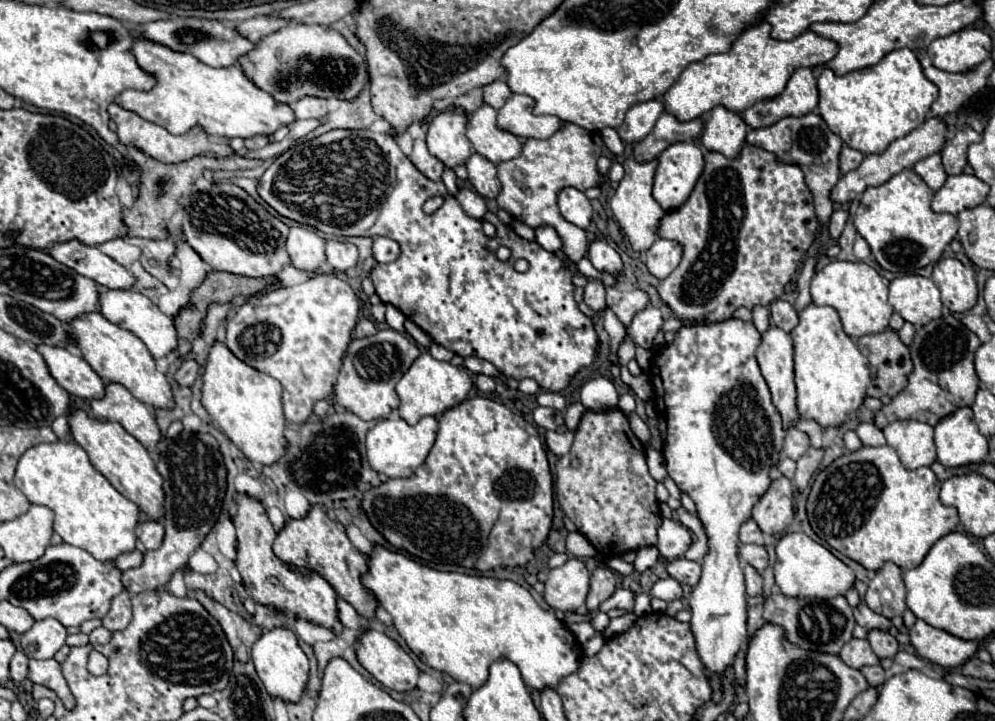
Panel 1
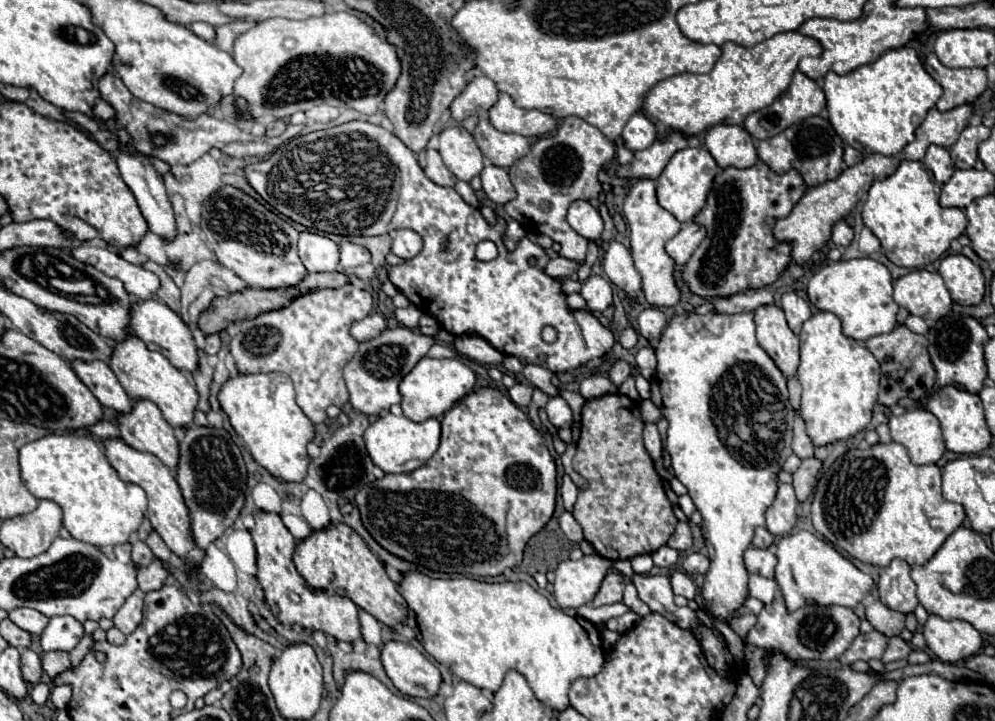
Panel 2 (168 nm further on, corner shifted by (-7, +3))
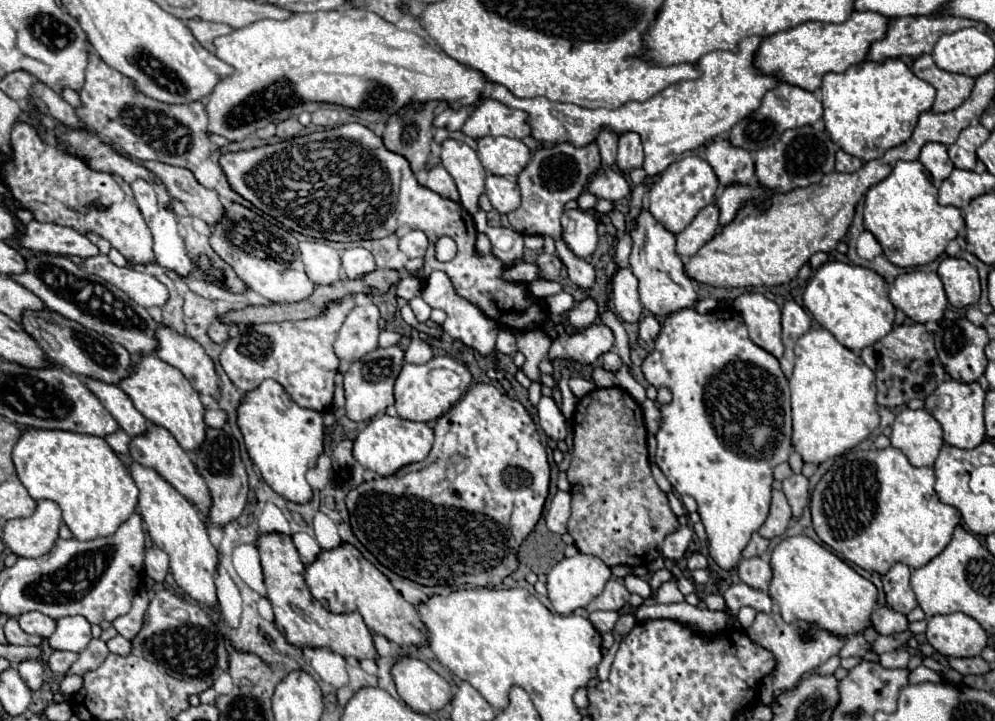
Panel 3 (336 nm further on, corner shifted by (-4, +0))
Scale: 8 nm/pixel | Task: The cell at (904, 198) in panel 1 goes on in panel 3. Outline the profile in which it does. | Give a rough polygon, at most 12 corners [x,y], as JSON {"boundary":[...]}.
{"boundary":[[919,160],[866,192],[864,226],[886,258],[934,262],[960,234],[956,206]]}

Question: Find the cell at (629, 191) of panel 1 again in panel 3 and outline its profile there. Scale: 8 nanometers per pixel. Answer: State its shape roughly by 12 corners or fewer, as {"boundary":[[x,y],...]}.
{"boundary":[[646,208],[634,218],[630,268],[654,316],[696,304],[676,236]]}

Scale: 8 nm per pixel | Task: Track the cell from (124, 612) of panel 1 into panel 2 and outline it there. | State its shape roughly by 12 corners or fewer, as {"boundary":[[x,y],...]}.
{"boundary":[[137,589],[113,617],[125,635],[133,633],[143,617],[145,593]]}

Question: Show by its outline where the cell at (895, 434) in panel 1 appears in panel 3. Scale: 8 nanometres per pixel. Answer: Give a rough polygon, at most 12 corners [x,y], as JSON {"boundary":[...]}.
{"boundary":[[926,410],[896,414],[890,442],[912,466],[932,466],[944,446]]}

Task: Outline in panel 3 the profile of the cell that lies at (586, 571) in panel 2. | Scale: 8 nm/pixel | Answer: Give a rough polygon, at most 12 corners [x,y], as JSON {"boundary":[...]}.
{"boundary":[[578,552],[548,574],[558,614],[586,608],[610,580],[610,568]]}

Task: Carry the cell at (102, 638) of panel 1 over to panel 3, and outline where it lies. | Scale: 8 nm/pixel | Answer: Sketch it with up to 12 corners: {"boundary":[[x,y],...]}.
{"boundary":[[122,636],[110,638],[108,650],[126,656],[130,652],[130,640]]}

